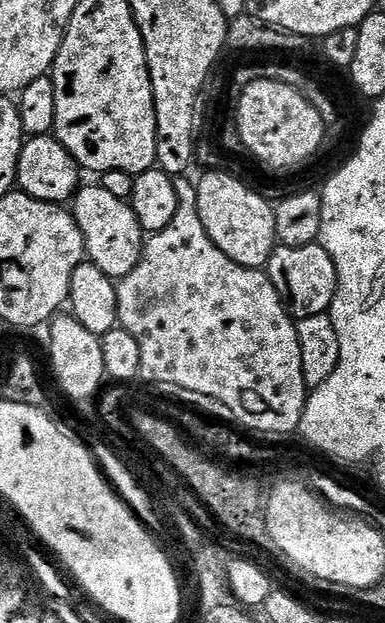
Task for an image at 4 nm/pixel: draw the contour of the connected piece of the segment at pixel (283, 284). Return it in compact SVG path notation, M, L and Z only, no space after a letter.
M318 242L296 248L276 247L265 271L277 294L283 299L287 312L296 321L324 315L330 309L339 285L333 258Z

